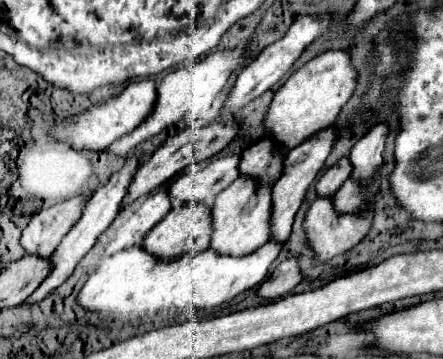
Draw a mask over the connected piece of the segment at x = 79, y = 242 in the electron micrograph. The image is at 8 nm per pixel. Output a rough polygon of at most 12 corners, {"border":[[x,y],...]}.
{"border":[[123,170],[97,188],[77,224],[49,258],[49,276],[27,298],[43,302],[77,268],[97,236],[115,220],[137,170]]}

